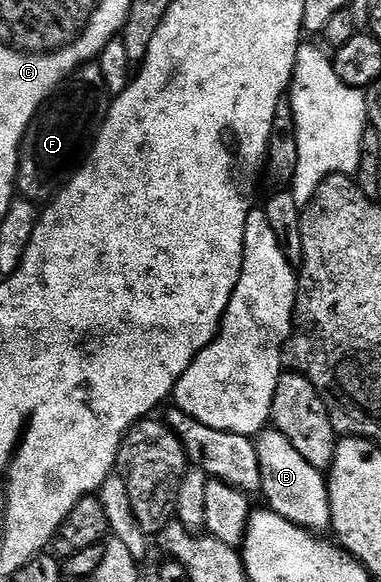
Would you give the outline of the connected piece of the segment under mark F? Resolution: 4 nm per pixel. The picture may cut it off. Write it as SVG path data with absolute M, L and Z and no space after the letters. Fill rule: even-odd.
M96 62L81 64L54 89L49 100L32 118L22 138L16 181L16 192L21 199L42 206L66 187L67 177L89 157L111 103L110 91L104 86L104 74Z

